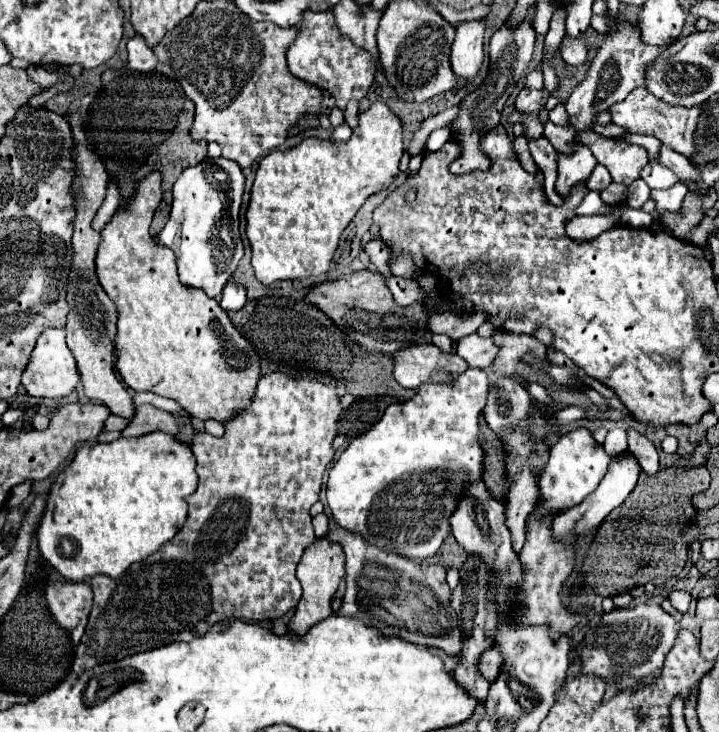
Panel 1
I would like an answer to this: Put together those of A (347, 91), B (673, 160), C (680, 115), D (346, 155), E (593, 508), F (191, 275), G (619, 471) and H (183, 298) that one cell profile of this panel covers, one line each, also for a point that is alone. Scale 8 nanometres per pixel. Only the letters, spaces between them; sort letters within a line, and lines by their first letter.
A
B
C
D
E G
F
H

